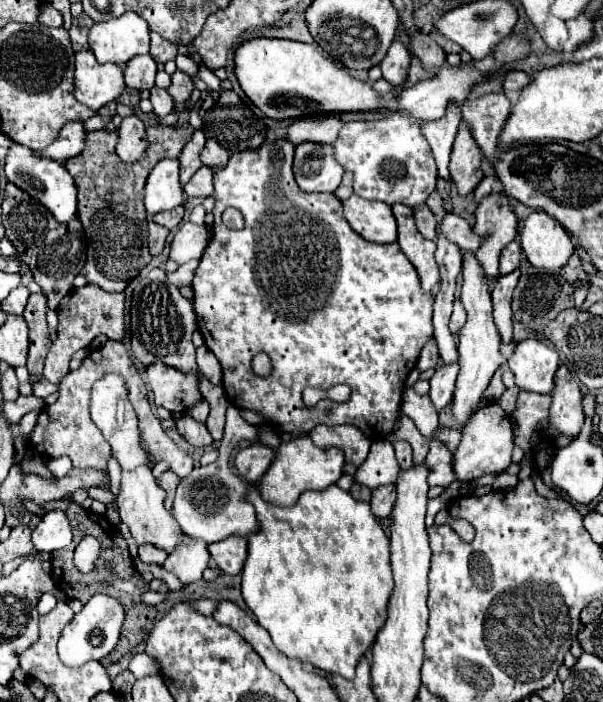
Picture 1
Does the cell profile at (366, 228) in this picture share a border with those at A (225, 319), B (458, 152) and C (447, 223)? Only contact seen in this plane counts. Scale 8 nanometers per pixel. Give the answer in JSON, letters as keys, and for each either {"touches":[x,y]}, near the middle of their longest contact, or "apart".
{"A":{"touches":[358,233]},"B":"apart","C":"apart"}

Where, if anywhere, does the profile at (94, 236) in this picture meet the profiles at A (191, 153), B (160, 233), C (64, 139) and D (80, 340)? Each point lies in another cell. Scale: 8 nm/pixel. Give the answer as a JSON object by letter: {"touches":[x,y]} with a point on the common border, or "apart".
{"A":{"touches":[184,144]},"B":{"touches":[147,239]},"C":{"touches":[81,151]},"D":{"touches":[104,289]}}

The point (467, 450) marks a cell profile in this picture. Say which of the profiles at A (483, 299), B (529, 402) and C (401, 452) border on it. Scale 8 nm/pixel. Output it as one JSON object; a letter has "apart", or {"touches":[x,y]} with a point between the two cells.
{"A":{"touches":[470,420]},"B":{"touches":[513,429]},"C":"apart"}

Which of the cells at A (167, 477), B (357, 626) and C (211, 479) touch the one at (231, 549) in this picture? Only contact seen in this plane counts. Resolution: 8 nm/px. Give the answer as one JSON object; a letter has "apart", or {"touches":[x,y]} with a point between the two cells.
{"A":"apart","B":{"touches":[246,554]},"C":{"touches":[227,537]}}

